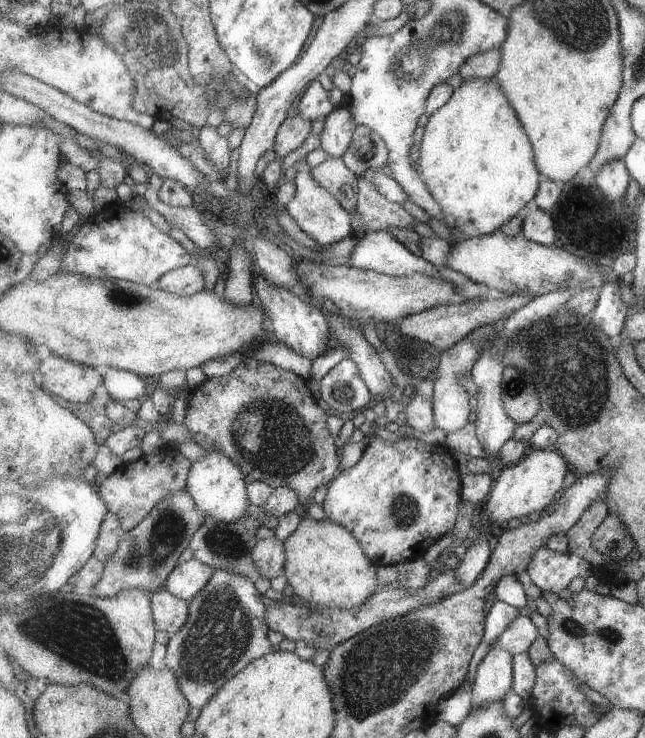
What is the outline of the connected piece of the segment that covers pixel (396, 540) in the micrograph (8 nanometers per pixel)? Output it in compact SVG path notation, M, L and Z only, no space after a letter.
M413 438L397 442L377 439L366 446L363 458L353 468L337 474L327 488L322 505L329 519L356 535L370 559L381 566L400 565L422 559L441 536L455 528L462 501L461 479L456 456L446 444L433 446Z

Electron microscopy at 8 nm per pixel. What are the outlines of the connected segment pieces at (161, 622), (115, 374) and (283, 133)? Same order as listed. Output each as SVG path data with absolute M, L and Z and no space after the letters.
M157 590L152 595L152 609L156 625L169 636L179 632L188 624L190 604L185 599L177 598L167 590Z
M106 366L102 371L104 375L104 390L115 401L142 401L150 395L153 383L146 378L131 371L109 366Z
M300 114L294 117L287 117L285 122L279 127L278 135L273 150L281 159L289 156L293 150L301 148L307 136L311 134L313 124Z

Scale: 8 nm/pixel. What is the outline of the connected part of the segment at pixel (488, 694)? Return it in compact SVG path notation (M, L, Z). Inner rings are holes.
M501 647L490 649L477 666L471 711L505 700L513 679L514 654Z

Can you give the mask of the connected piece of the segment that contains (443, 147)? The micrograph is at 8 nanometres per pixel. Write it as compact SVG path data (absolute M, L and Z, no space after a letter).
M496 75L488 79L463 80L454 90L452 99L429 116L420 145L420 172L441 205L453 245L458 238L465 240L495 233L500 226L521 215L523 206L536 197L543 181L531 139Z

